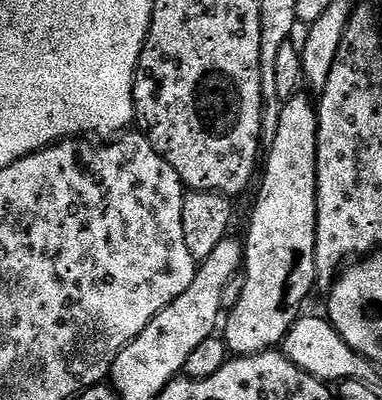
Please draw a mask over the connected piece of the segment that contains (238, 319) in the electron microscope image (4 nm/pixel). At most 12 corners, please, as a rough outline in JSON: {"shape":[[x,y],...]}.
{"shape":[[283,101],[244,237],[231,355],[281,347],[316,290],[318,107]]}

